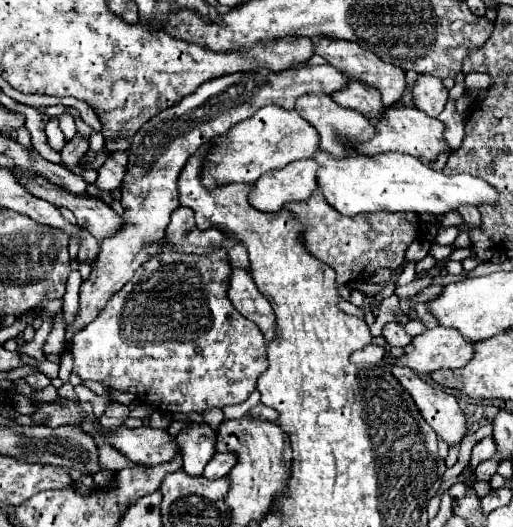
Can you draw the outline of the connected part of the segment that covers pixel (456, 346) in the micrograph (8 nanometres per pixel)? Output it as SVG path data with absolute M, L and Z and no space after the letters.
M434 327L434 329L428 329L422 335L414 337L412 343L404 347L402 357L392 357L386 363L404 365L416 373L432 373L436 369L460 369L462 365L466 365L470 361L470 357L472 357L472 343L462 341L462 335L456 329Z

